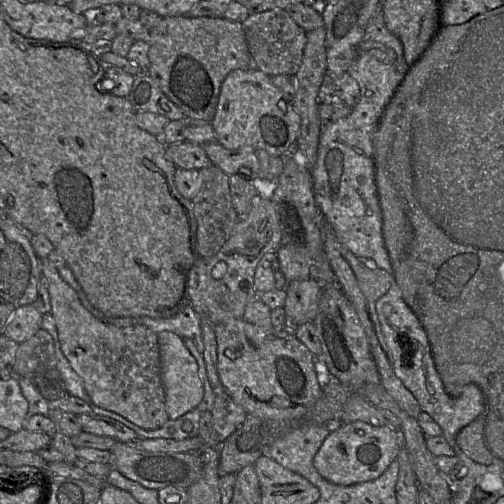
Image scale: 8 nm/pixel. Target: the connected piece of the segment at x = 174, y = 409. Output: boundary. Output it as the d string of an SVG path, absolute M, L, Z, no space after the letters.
M169 331L157 334L160 352L160 375L165 392L166 411L169 419L175 420L198 407L204 396L203 383L198 375L198 364L185 346L183 339Z

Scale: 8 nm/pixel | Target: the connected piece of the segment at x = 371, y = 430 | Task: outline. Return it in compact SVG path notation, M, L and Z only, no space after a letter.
M362 421L340 424L323 441L313 465L329 482L350 486L378 478L396 460L401 446L401 431L388 426L372 426Z

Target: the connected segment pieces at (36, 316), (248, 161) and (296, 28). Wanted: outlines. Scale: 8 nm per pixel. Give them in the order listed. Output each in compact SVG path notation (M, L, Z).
M27 305L17 308L7 323L3 336L21 344L33 337L42 325L42 314L34 307Z
M217 141L202 144L210 160L228 175L253 181L260 177L260 163L252 148L228 149Z
M274 8L260 13L249 14L242 22L253 67L269 76L294 76L302 63L307 42L307 32L301 28L282 8Z

